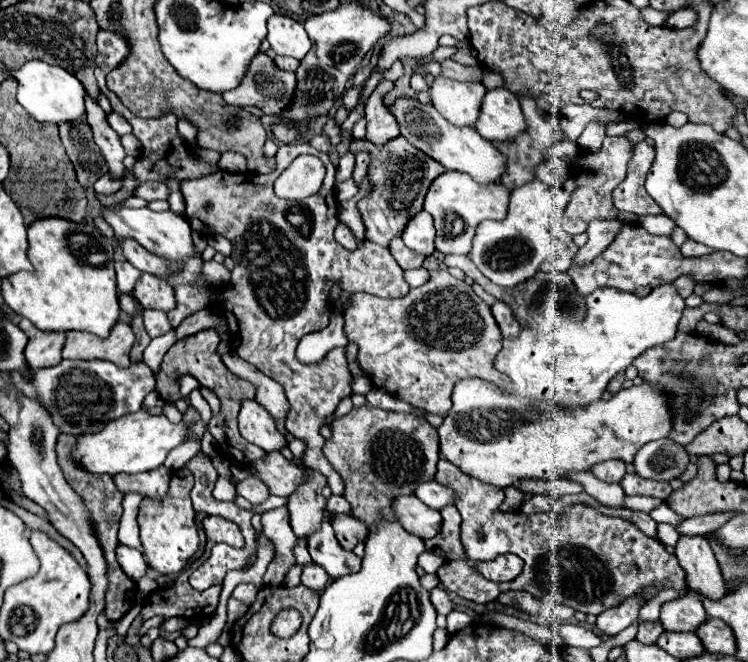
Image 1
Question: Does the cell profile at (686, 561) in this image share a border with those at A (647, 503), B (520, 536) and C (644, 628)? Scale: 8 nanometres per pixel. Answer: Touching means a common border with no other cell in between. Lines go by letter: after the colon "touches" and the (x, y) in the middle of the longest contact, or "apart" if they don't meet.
A: apart
B: touches (681, 568)
C: apart

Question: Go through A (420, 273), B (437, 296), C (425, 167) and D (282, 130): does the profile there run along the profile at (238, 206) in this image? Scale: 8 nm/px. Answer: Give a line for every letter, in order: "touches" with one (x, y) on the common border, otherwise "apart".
A: touches (405, 280)
B: touches (380, 296)
C: touches (377, 242)
D: touches (286, 142)

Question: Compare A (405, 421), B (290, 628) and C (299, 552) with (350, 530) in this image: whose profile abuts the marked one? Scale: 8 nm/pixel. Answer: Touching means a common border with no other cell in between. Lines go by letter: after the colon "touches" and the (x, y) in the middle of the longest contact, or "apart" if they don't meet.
A: touches (360, 520)
B: apart
C: apart

